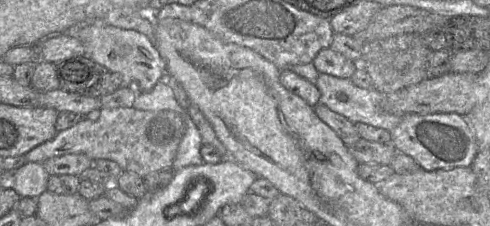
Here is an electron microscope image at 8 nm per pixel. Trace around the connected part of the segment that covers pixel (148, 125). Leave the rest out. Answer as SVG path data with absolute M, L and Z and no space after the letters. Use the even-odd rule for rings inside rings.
M133 107L101 108L96 119L83 118L74 126L57 132L56 136L25 154L27 162L43 163L52 157L67 154L85 154L94 161L108 159L117 162L123 171L130 171L142 178L154 171L171 168L186 130L180 114L172 110L147 111Z

